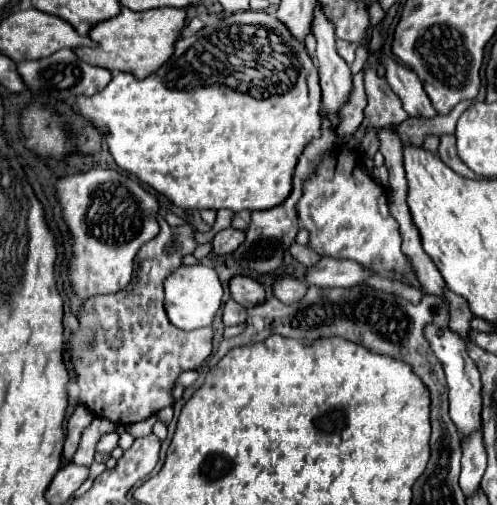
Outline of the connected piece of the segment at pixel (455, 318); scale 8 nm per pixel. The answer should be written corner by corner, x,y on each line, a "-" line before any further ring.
445,286
444,293
446,296
446,302
450,313
449,325
453,331
457,331
465,341
469,339
467,337
467,331
471,329
470,321
472,313
469,309
467,301
450,290

